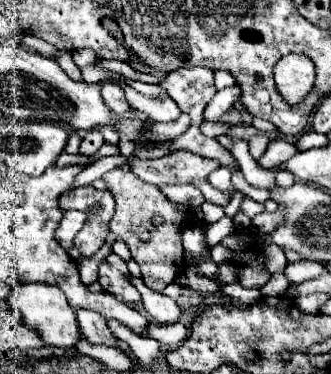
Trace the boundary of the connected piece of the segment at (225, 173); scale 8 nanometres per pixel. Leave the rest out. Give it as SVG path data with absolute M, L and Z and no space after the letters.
M220 166L218 170L214 170L214 172L208 176L208 182L210 182L214 188L218 188L218 190L230 194L230 188L232 188L230 168L228 168L228 166Z

